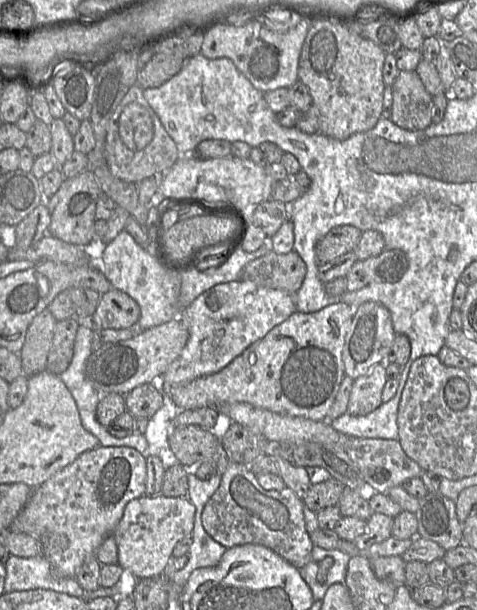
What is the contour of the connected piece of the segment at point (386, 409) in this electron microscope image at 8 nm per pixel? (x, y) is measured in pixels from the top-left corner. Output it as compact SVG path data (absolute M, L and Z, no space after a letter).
M408 361L400 366L400 376L398 380L398 388L395 395L388 400L383 402L378 408L370 412L367 415L355 416L352 414L345 413L331 421L329 421L330 426L336 431L343 433L348 436L360 437L360 438L375 438L375 439L390 439L399 440L398 425L397 425L397 414L398 406L401 399L401 395L407 380L407 374L409 373L410 367L413 362Z

